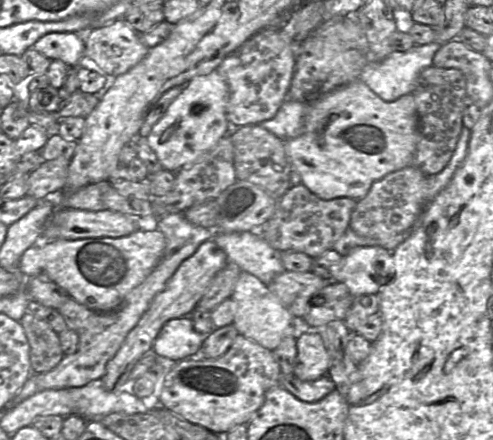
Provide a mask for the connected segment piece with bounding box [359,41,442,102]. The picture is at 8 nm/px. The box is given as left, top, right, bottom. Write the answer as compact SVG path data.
M435 41L414 45L407 51L393 51L380 62L368 62L359 80L382 100L395 101L412 93L420 73L432 65L433 56L441 46Z

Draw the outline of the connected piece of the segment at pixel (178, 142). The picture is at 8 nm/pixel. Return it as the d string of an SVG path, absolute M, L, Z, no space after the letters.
M216 70L207 75L196 76L186 84L145 137L163 169L176 173L194 163L231 131L226 118L229 98L229 87Z

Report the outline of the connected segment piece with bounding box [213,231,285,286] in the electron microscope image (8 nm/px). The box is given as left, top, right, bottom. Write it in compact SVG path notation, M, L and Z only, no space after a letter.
M214 231L213 239L230 263L254 275L266 286L285 271L281 261L282 252L273 249L258 231Z

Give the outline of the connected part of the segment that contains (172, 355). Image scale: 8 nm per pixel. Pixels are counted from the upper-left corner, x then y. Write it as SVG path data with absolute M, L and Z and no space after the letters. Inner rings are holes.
M180 317L164 324L153 343L155 356L163 356L177 362L184 359L204 360L200 349L204 336L194 330L190 317Z

